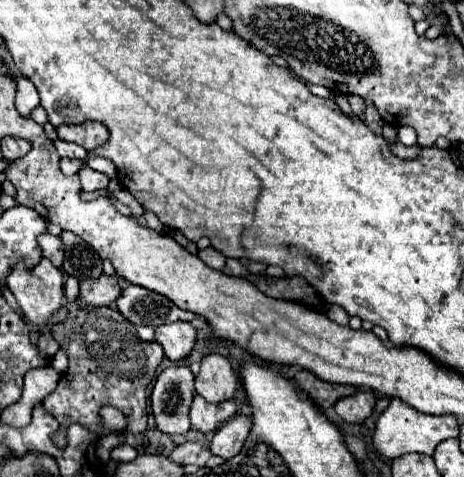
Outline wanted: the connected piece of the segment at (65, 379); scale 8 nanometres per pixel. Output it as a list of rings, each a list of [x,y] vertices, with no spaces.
[[[78,298],[68,304],[68,316],[54,328],[52,336],[66,352],[70,366],[60,376],[56,390],[44,398],[44,410],[52,414],[64,428],[76,422],[98,436],[106,436],[112,432],[104,428],[100,408],[114,406],[126,416],[124,432],[144,432],[146,386],[154,378],[156,368],[164,358],[162,346],[158,342],[140,340],[134,324],[130,324],[130,320],[126,320],[116,308],[82,308]]]

